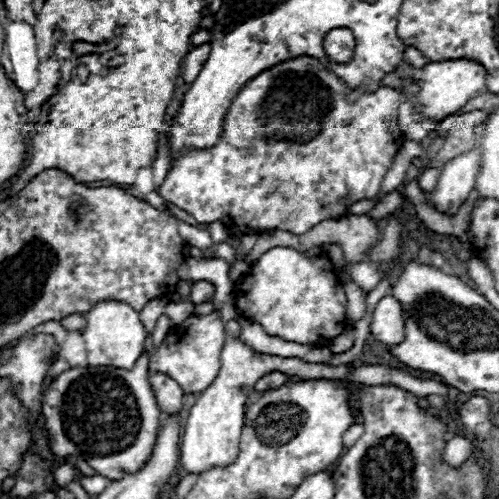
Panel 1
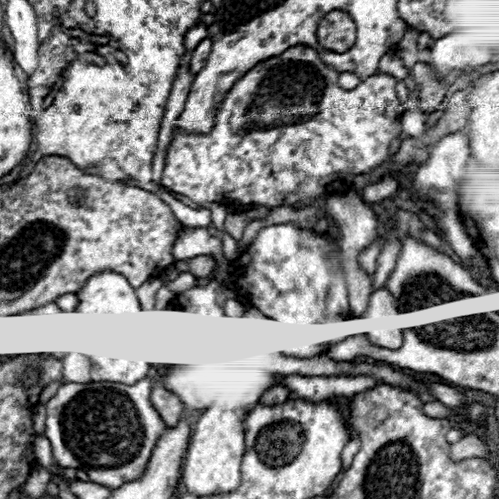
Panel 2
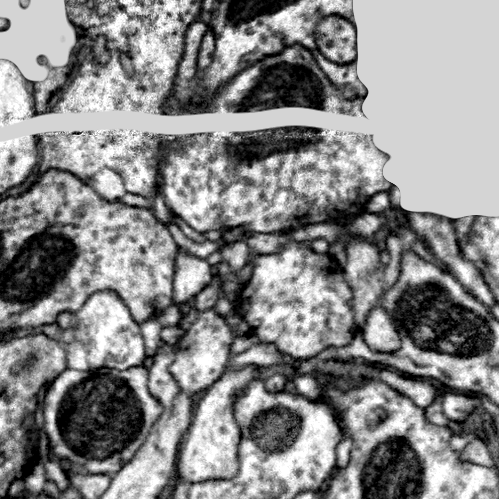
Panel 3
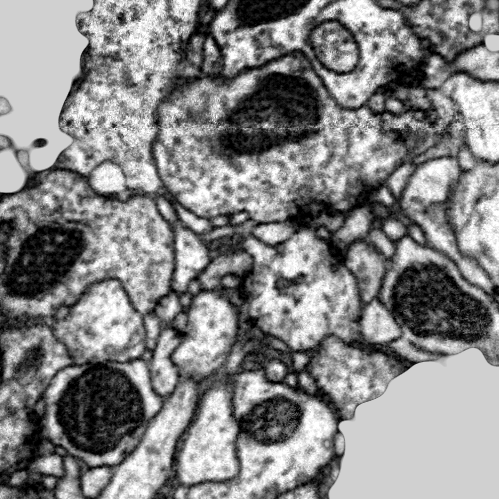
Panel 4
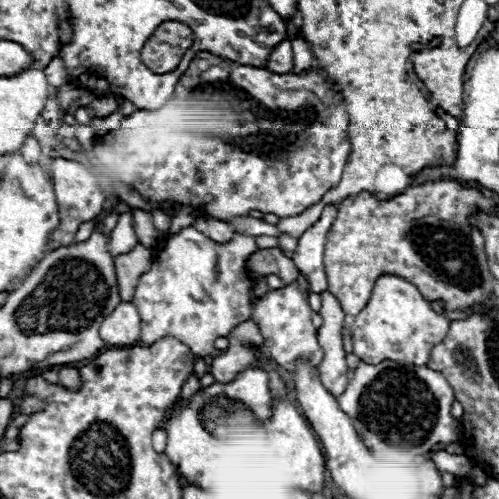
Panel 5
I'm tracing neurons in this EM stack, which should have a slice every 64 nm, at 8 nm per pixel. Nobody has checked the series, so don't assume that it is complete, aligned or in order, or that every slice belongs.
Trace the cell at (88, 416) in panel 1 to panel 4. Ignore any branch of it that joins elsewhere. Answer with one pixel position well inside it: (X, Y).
(98, 412)

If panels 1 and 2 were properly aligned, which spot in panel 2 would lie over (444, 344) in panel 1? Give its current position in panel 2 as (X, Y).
(444, 348)

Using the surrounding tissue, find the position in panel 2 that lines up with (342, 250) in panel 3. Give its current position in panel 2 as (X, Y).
(340, 223)

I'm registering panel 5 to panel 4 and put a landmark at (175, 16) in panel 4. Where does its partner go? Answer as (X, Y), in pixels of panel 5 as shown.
(323, 16)

